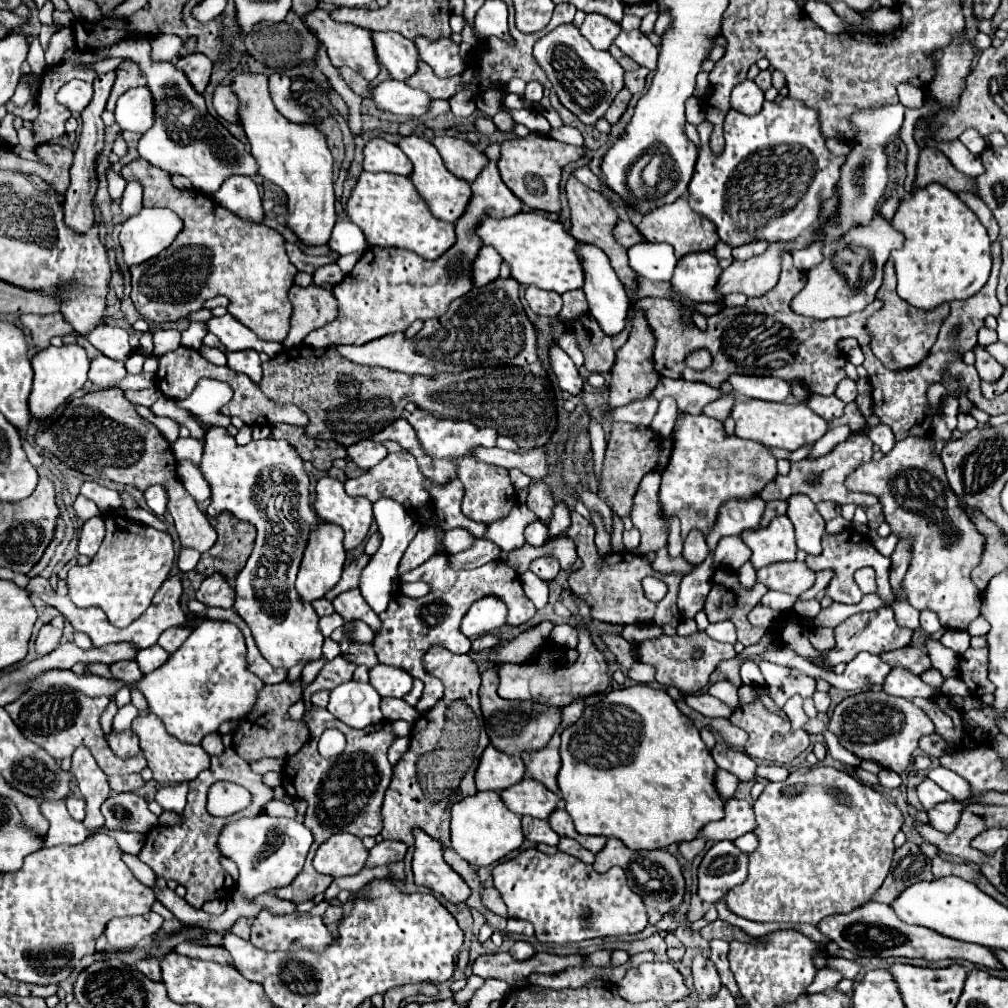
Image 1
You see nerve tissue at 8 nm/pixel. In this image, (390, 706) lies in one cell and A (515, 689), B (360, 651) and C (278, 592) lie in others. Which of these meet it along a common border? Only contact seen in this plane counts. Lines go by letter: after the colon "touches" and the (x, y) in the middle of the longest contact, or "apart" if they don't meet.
A: apart
B: apart
C: apart

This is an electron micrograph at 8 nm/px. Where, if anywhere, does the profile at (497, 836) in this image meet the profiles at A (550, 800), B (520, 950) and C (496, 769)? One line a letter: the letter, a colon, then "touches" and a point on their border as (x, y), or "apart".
A: touches (507, 806)
B: apart
C: touches (487, 790)

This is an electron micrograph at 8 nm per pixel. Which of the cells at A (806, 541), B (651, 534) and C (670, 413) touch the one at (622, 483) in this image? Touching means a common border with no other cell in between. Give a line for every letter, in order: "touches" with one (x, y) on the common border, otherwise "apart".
A: apart
B: touches (636, 490)
C: touches (654, 431)

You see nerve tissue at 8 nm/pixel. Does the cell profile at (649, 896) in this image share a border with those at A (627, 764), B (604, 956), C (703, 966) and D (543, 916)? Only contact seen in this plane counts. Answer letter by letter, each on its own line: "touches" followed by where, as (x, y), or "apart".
A: touches (633, 849)
B: apart
C: apart
D: touches (628, 884)

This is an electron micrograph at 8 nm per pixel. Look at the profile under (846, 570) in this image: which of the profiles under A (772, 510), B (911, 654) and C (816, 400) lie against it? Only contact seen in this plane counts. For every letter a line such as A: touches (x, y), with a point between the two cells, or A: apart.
A: apart
B: apart
C: apart

